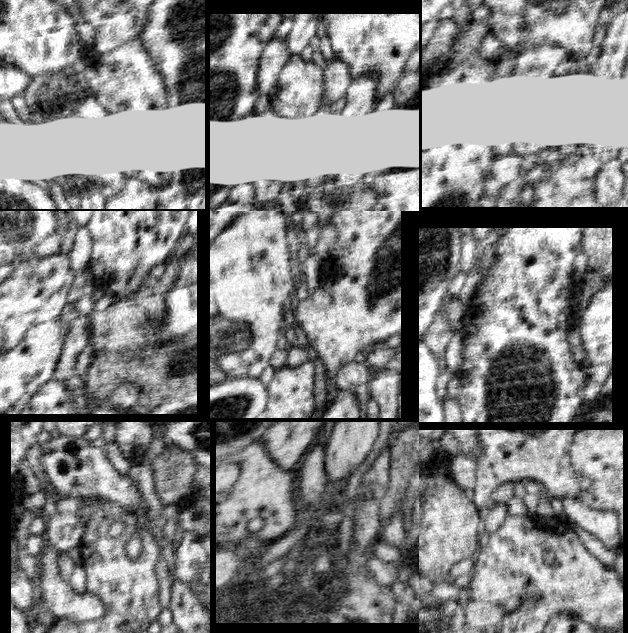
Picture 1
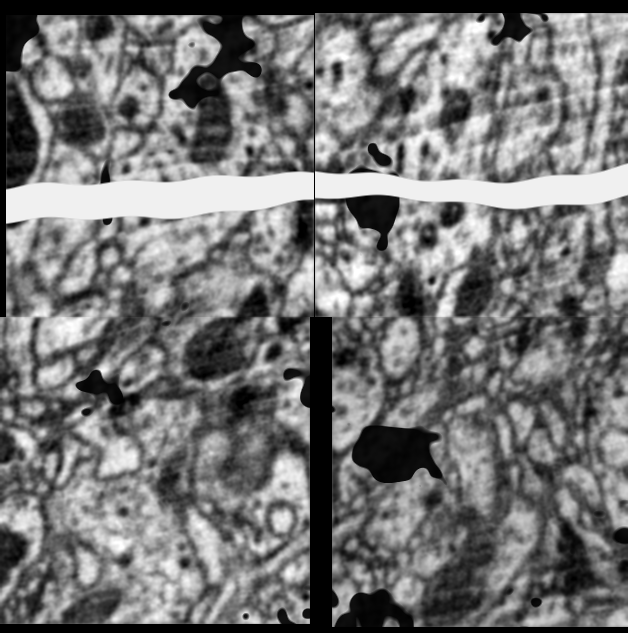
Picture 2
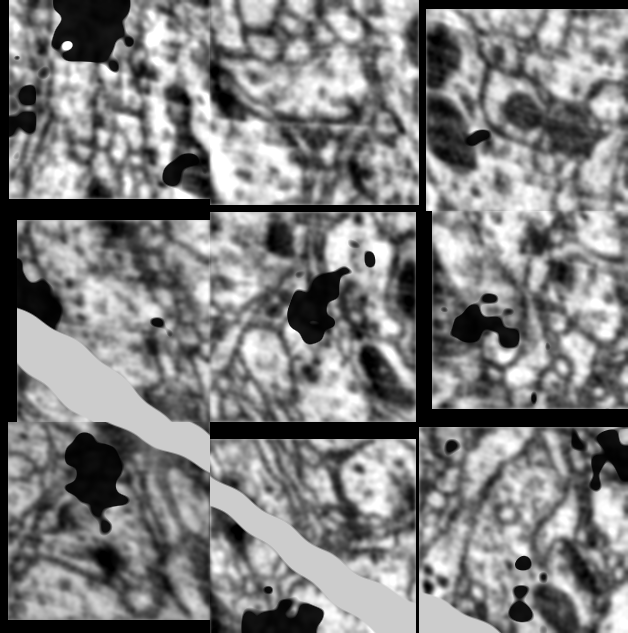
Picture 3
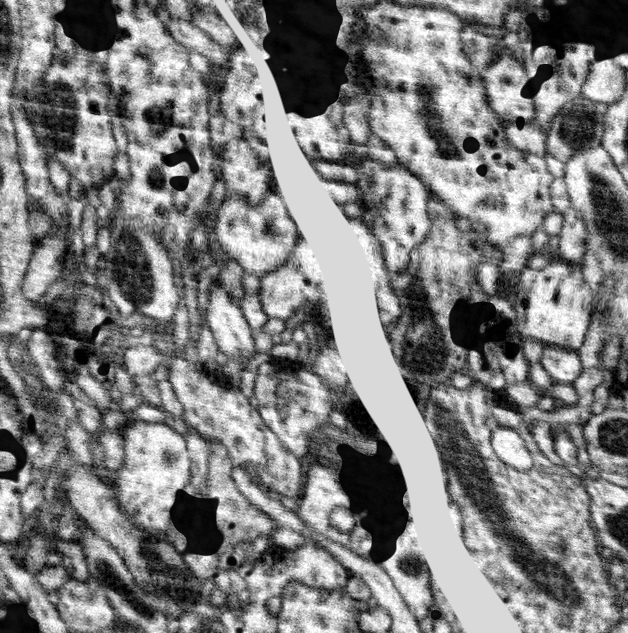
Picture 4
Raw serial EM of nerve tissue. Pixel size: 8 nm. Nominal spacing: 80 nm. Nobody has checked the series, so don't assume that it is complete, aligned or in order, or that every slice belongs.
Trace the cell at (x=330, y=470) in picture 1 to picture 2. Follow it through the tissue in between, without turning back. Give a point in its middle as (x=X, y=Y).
(x=397, y=351)

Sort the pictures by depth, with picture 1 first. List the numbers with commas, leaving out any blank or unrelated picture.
1, 3, 2, 4

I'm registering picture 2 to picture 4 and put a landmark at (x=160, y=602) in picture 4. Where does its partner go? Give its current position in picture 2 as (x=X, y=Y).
(x=473, y=612)

